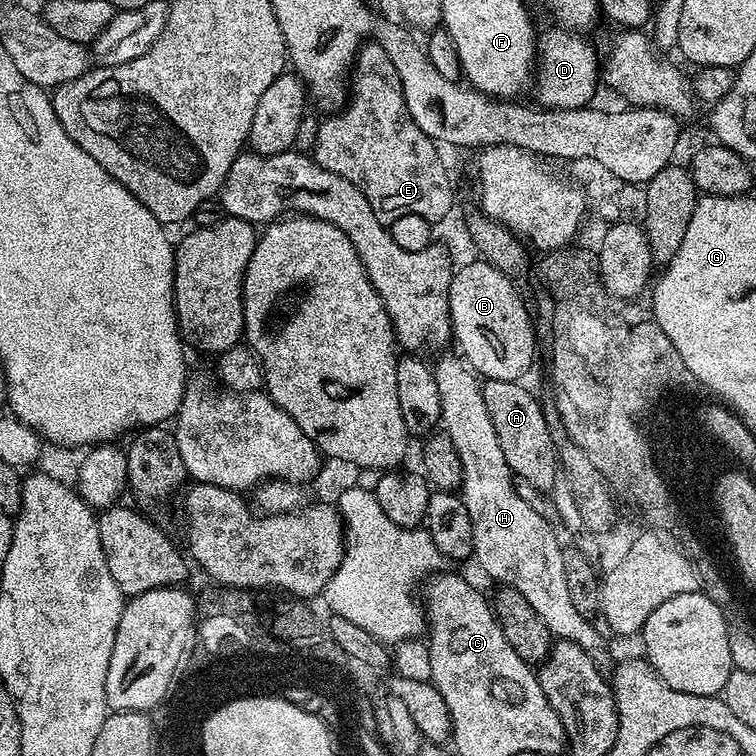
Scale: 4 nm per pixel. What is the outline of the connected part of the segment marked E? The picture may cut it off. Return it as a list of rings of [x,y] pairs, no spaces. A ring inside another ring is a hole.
[[[365,43],[356,54],[354,71],[350,76],[351,100],[353,96],[352,104],[350,100],[350,102],[343,105],[342,110],[329,115],[332,116],[329,120],[327,118],[321,119],[318,126],[317,141],[314,142],[311,155],[314,157],[316,163],[321,164],[326,170],[330,170],[334,174],[346,178],[346,182],[354,182],[354,186],[358,186],[358,190],[362,190],[362,194],[366,194],[366,202],[370,202],[370,210],[374,210],[374,214],[378,217],[381,224],[391,226],[398,218],[402,218],[402,214],[418,214],[422,218],[435,222],[444,218],[446,214],[449,214],[454,205],[454,199],[452,199],[452,180],[448,177],[448,172],[444,169],[443,162],[440,161],[441,149],[438,147],[436,141],[428,137],[427,131],[421,125],[420,128],[416,125],[417,117],[406,106],[406,98],[402,90],[402,78],[398,78],[398,70],[390,58],[387,47],[383,43],[380,43],[381,45],[372,43]]]

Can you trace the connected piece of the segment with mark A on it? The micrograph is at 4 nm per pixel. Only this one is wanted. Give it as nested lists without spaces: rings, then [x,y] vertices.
[[[484,380],[482,384],[482,391],[484,393],[484,401],[486,402],[486,410],[490,414],[490,422],[494,422],[494,434],[498,434],[498,442],[502,446],[502,454],[506,458],[509,468],[512,469],[515,475],[521,475],[527,479],[530,486],[537,487],[538,490],[545,494],[551,493],[551,488],[556,484],[556,475],[561,475],[562,467],[561,461],[558,459],[558,444],[552,441],[552,428],[548,425],[548,416],[544,413],[544,408],[540,405],[540,400],[528,388],[523,388],[523,383],[514,380]]]

